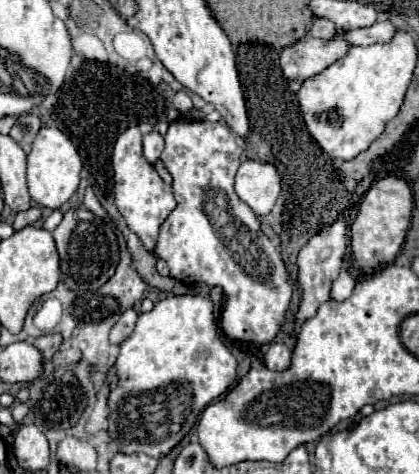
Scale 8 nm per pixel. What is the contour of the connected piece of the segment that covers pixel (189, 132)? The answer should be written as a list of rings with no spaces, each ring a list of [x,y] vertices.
[[[176,120],[166,132],[166,148],[160,156],[166,170],[172,174],[172,190],[176,196],[176,210],[170,212],[166,222],[160,226],[160,236],[156,242],[156,256],[166,260],[170,276],[180,282],[202,282],[218,284],[224,290],[226,302],[222,310],[220,326],[224,334],[232,340],[244,340],[254,346],[270,344],[284,324],[284,312],[288,308],[292,286],[278,248],[260,230],[260,222],[234,192],[234,176],[242,164],[242,144],[238,136],[222,122],[184,122]]]

